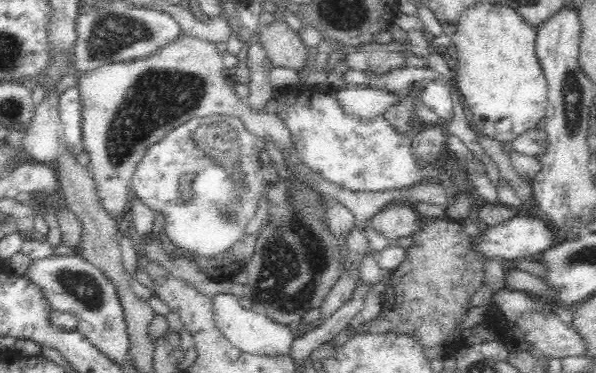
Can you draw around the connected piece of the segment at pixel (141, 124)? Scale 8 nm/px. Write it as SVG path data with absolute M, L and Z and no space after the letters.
M182 32L175 42L160 48L154 55L136 58L136 60L122 60L112 64L102 65L91 71L85 71L79 78L80 99L82 108L81 136L83 137L83 147L89 159L88 168L94 173L93 182L97 187L97 196L101 206L112 216L118 217L120 214L127 214L130 199L133 197L131 180L133 172L140 164L146 149L156 144L164 138L173 128L178 128L181 124L188 123L192 118L206 118L212 115L227 115L238 118L245 127L261 137L263 140L272 140L277 147L283 151L287 168L301 176L314 190L328 199L336 199L343 207L350 210L355 216L355 228L360 229L368 218L378 214L386 205L396 204L426 204L438 205L448 208L453 203L456 191L451 185L445 183L418 183L404 188L396 188L380 191L358 191L346 190L337 184L328 182L322 175L312 172L303 162L299 152L292 142L292 135L288 131L287 124L282 116L268 111L254 111L248 107L245 100L241 100L236 95L232 79L222 74L223 55L218 53L216 44L188 36Z

